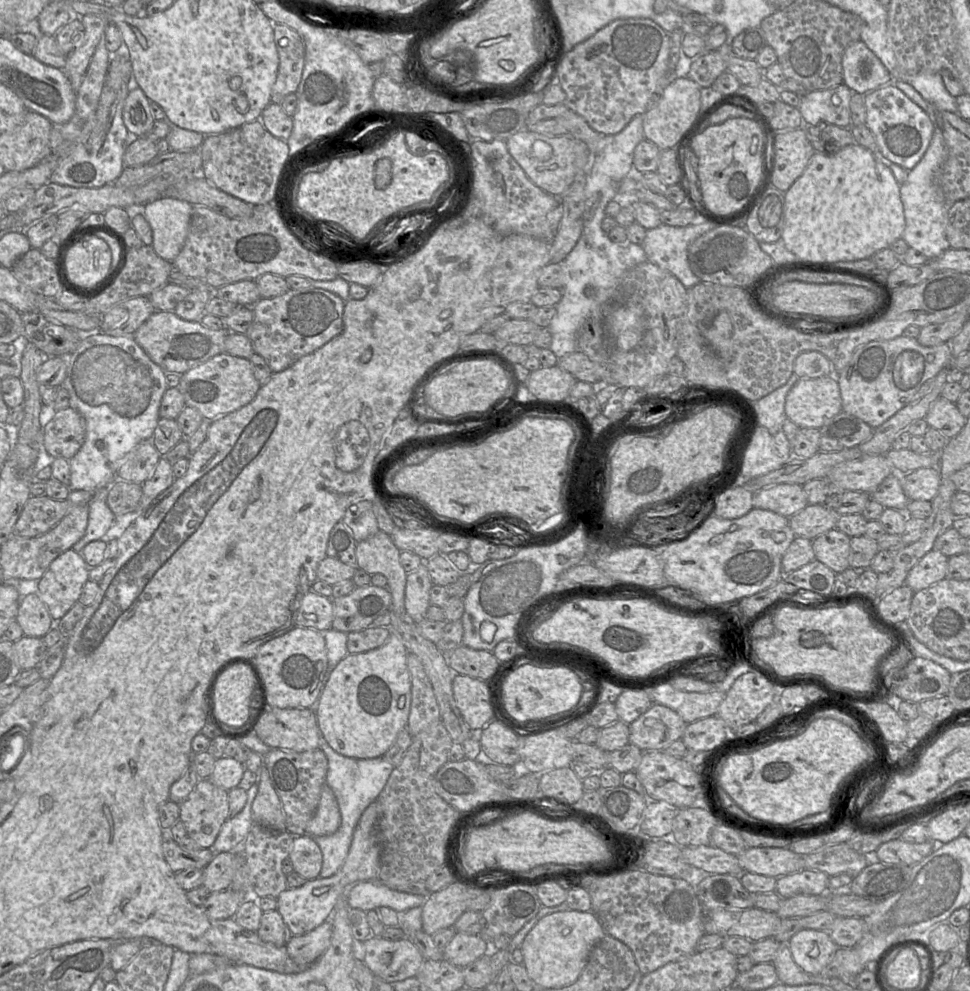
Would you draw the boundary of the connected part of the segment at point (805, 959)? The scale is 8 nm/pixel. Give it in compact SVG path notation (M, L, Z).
M802 928L787 942L794 962L805 972L818 975L839 948L825 931Z

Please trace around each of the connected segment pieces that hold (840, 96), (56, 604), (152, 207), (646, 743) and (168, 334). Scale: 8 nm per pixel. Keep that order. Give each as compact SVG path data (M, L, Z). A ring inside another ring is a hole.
M844 83L830 89L807 92L798 106L804 126L828 123L850 128L852 95L853 91Z
M71 548L60 554L34 584L55 623L78 602L89 570L82 553Z
M159 197L144 204L144 217L153 230L152 247L161 258L172 262L182 250L193 207L176 197Z
M653 703L645 713L629 724L629 743L643 752L662 751L682 738L686 725L674 710Z
M155 311L133 336L151 360L166 373L184 374L212 357L224 353L224 343L228 333L226 328L209 329L200 320L181 319L174 311Z

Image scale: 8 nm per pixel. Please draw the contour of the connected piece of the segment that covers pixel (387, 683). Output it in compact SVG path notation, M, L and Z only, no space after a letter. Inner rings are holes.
M394 629L380 647L349 653L332 669L312 709L323 737L337 753L356 759L382 757L407 725L411 705L408 650Z

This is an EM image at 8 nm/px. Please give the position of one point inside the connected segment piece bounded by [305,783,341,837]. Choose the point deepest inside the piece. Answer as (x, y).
(326, 820)

